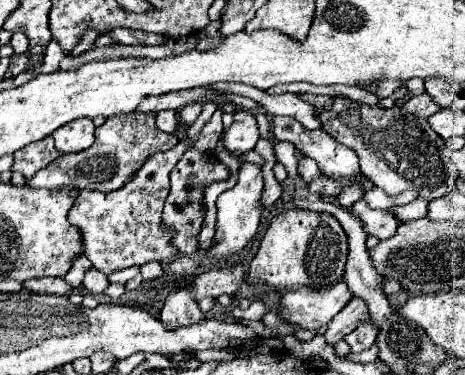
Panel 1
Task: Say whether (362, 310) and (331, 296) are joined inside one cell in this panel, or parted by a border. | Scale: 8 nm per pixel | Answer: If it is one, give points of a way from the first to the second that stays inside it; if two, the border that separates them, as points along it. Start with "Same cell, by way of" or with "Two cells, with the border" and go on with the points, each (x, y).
Two cells, with the border (322, 333), (327, 328), (328, 323), (348, 305), (353, 296)

